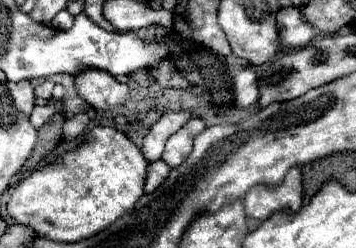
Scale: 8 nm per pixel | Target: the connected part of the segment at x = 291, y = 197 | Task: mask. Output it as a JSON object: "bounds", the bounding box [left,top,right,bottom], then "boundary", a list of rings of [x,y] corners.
{"bounds":[243,168,303,220],"boundary":[[[291,168],[283,184],[277,188],[265,188],[265,186],[251,188],[249,194],[243,198],[243,206],[247,216],[255,220],[265,220],[275,212],[285,212],[287,208],[291,208],[289,212],[297,212],[303,206],[301,170]]]}

